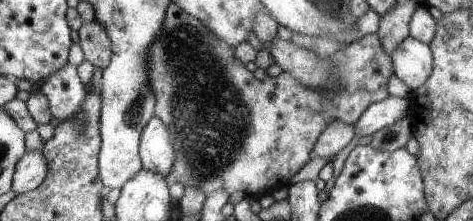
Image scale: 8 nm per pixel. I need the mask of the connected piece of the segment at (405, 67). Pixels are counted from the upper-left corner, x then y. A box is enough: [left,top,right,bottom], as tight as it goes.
[390,36,433,91]

